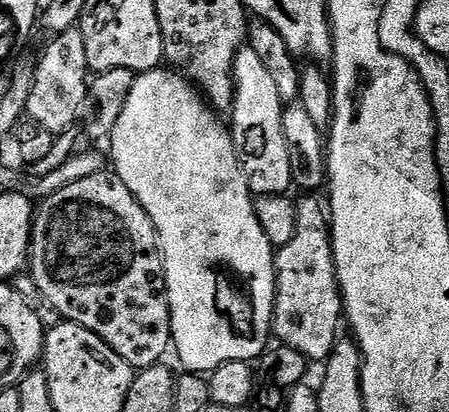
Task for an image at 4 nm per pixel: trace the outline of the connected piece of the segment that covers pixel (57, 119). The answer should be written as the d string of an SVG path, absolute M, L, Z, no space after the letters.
M79 27L55 34L51 40L40 57L40 65L35 66L36 82L30 95L27 116L35 124L60 135L79 117L81 120L82 110L88 100L90 66L86 59L86 39L82 39Z

